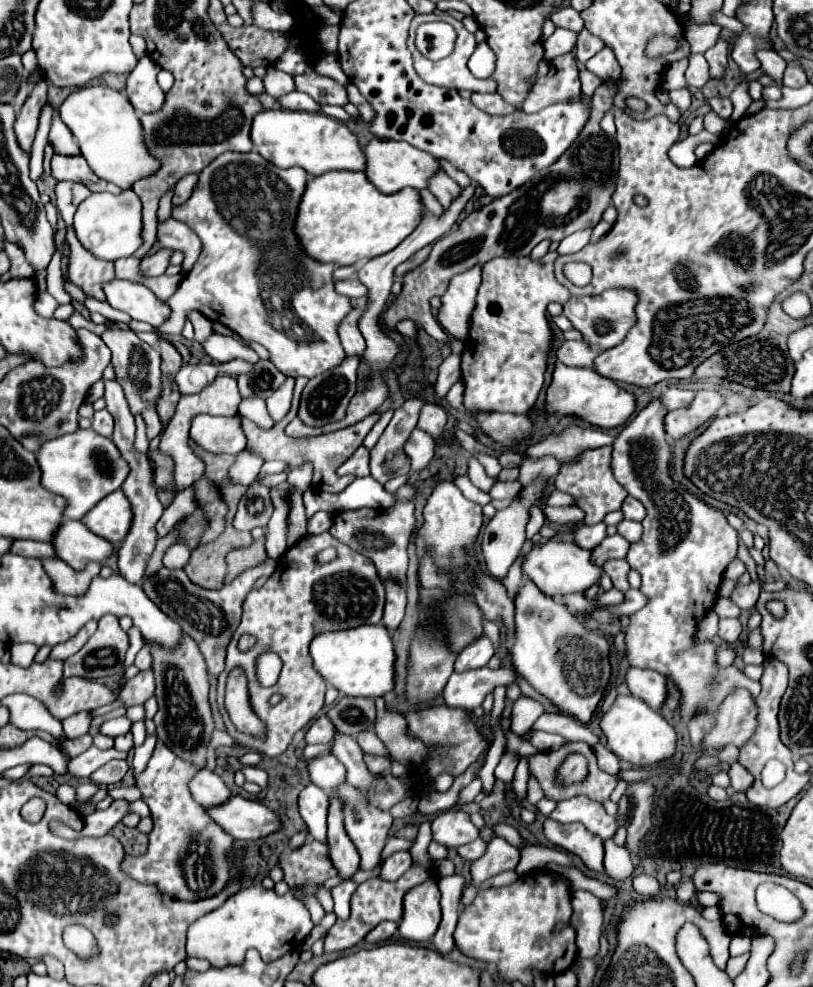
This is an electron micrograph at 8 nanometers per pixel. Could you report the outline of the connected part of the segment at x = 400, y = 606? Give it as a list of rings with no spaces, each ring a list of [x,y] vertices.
[[[385,582],[385,588],[387,588],[387,602],[381,624],[387,630],[395,632],[405,614],[405,590],[399,590],[399,586],[391,586],[391,582]]]

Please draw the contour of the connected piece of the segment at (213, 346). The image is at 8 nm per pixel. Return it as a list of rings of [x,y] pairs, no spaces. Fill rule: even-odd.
[[[211,334],[205,342],[201,342],[201,346],[219,364],[235,360],[235,358],[243,358],[243,360],[249,360],[249,362],[259,360],[259,356],[251,348],[245,348],[239,342],[231,340],[229,336],[221,336],[221,334]]]

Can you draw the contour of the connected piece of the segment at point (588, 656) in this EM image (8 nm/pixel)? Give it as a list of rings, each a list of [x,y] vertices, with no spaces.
[[[525,578],[513,604],[515,642],[509,648],[509,660],[517,674],[575,718],[591,720],[611,678],[609,642],[605,636],[585,630],[563,604],[545,596],[529,578]]]

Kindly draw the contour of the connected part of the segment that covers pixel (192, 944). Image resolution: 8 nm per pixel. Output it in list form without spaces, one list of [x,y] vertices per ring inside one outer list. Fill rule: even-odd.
[[[261,884],[239,890],[229,896],[223,906],[205,914],[189,926],[189,956],[207,958],[211,966],[227,966],[243,962],[245,952],[255,948],[263,962],[273,962],[291,952],[295,944],[303,942],[313,928],[307,908],[293,896],[279,896],[275,890],[267,890]]]

